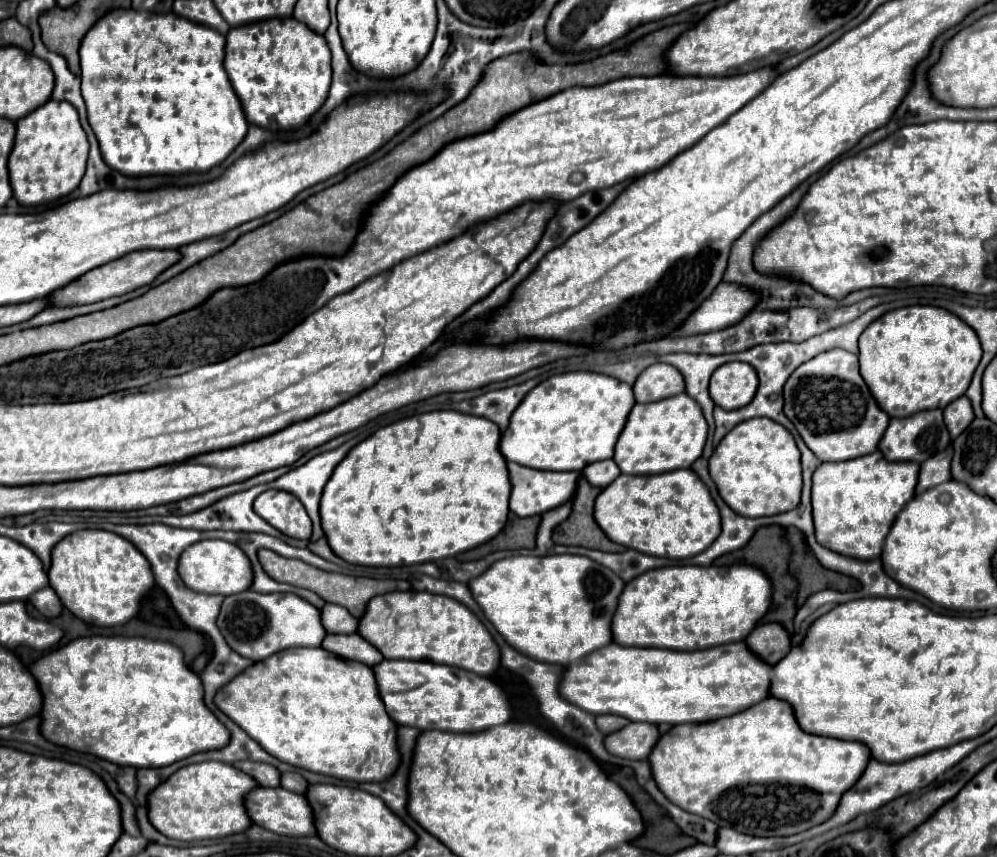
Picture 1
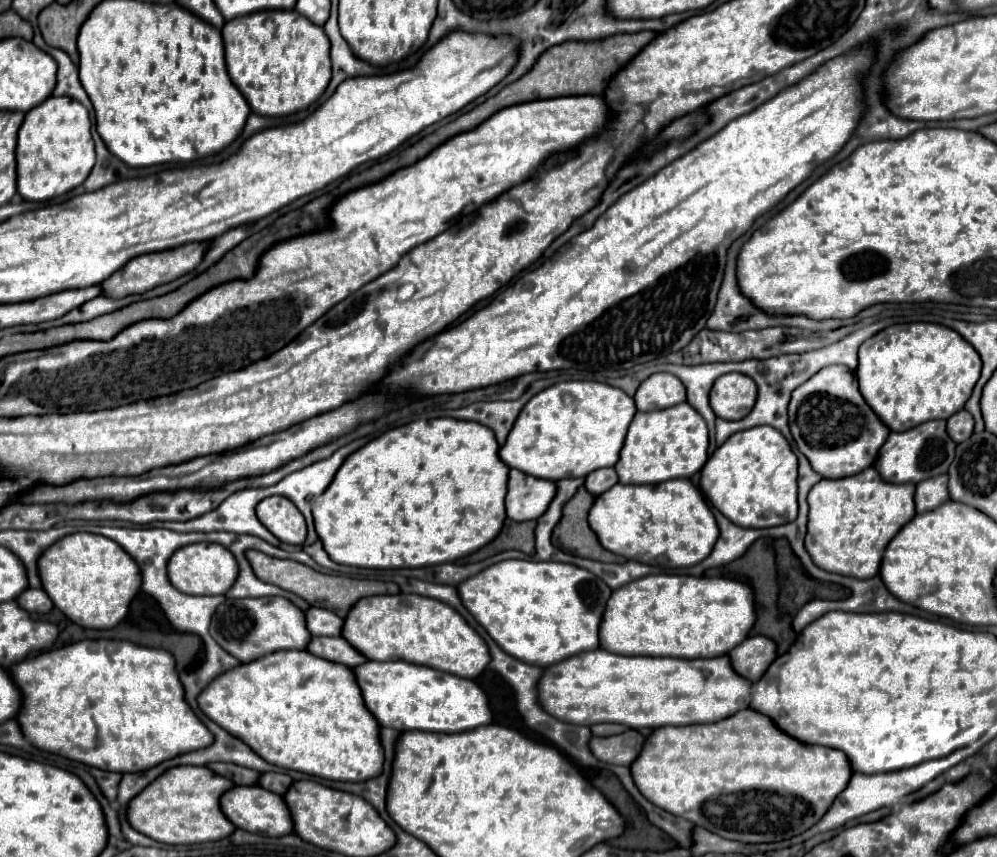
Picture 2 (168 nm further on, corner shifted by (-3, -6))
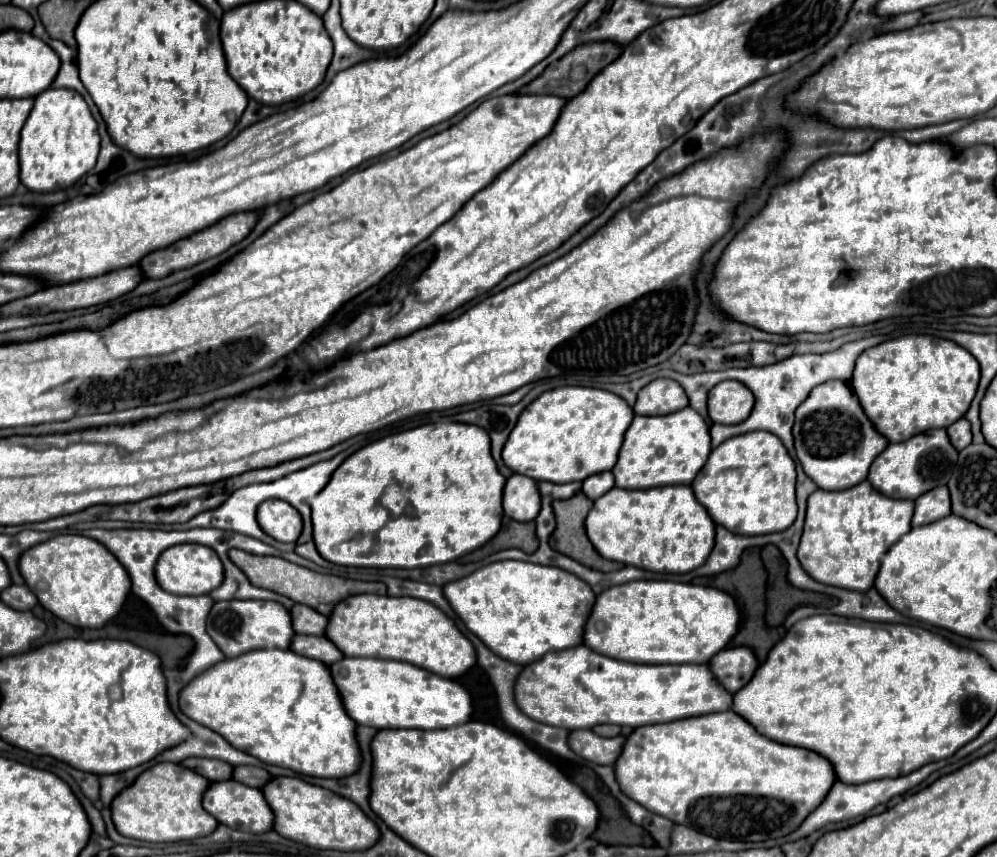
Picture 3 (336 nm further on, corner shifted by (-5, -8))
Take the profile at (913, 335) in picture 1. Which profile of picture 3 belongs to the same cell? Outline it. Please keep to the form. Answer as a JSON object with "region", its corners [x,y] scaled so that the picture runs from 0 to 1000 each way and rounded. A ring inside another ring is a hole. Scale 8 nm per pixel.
{"region":[[[907,391],[869,407],[859,419],[853,452],[859,459],[867,482],[875,487],[879,503],[885,505],[885,510],[889,510],[893,517],[899,517],[933,501],[949,501],[967,487],[975,470],[975,463],[979,461],[981,442],[983,426],[979,426],[979,419],[969,407],[963,407],[963,403],[933,391]]]}

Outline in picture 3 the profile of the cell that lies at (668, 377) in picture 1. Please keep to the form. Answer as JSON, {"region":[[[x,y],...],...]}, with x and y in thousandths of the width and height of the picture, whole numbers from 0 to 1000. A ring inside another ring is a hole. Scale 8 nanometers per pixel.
{"region":[[[656,442],[642,454],[636,480],[640,484],[666,484],[690,475],[690,463],[674,442]]]}

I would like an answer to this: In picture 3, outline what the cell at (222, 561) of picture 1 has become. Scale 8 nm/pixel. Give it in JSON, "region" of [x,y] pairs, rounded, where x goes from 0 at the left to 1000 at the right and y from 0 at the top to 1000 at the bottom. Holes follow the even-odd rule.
{"region":[[[183,634],[169,638],[156,657],[156,678],[164,690],[171,690],[175,694],[205,694],[211,692],[221,683],[225,676],[225,662],[221,659],[221,652],[213,641],[203,638],[203,636],[193,636],[193,634]]]}

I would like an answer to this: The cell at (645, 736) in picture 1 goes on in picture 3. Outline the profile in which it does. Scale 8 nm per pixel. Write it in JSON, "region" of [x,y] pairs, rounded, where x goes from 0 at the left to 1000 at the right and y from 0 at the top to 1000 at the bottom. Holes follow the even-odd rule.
{"region":[[[578,851],[578,853],[572,853],[570,858],[572,874],[580,883],[600,893],[616,893],[616,888],[624,876],[624,867],[626,867],[624,860],[608,862],[608,860],[600,860],[592,851]]]}

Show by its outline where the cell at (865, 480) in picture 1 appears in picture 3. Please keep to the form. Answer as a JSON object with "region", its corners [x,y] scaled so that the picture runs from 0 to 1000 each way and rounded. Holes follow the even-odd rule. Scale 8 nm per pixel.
{"region":[[[871,561],[849,573],[816,573],[810,580],[806,622],[800,638],[804,664],[820,680],[869,692],[879,676],[885,648],[915,613],[917,585],[897,585],[887,580]]]}

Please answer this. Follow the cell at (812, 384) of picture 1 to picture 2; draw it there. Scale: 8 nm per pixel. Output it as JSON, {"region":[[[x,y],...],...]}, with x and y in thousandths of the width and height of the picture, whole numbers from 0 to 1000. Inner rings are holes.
{"region":[[[830,426],[814,438],[804,452],[798,452],[790,475],[792,503],[800,524],[824,557],[843,559],[859,554],[877,543],[893,501],[875,480],[861,454],[859,433],[849,426]]]}

